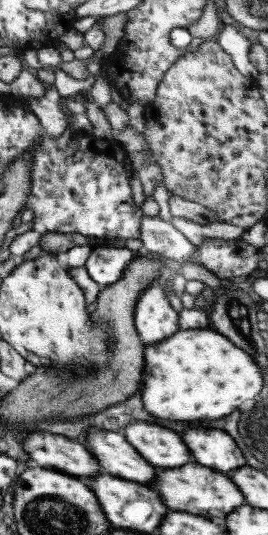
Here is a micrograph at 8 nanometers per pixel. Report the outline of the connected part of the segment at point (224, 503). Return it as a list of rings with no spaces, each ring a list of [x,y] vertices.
[[[185,463],[175,469],[159,469],[155,473],[153,487],[171,511],[185,511],[191,515],[195,515],[195,511],[197,511],[199,517],[223,519],[223,515],[227,515],[235,507],[243,505],[244,499],[243,494],[239,492],[237,485],[231,483],[228,475],[221,475],[218,471],[211,471],[209,467],[203,467],[197,463]]]

